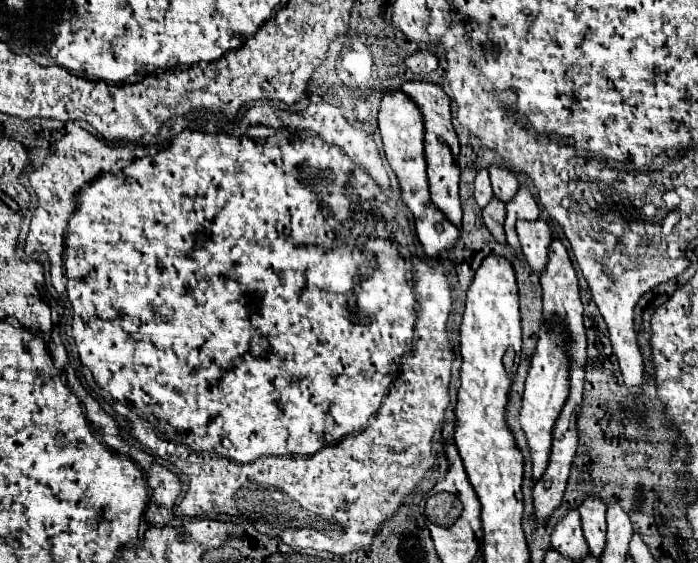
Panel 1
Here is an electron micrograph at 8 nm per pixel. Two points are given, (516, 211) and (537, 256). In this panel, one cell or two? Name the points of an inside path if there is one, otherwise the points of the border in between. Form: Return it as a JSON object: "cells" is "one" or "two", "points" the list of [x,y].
{"cells":"two","points":[[521,253],[522,248],[519,242],[518,234],[515,230],[516,223],[521,220],[535,221],[541,218]]}

